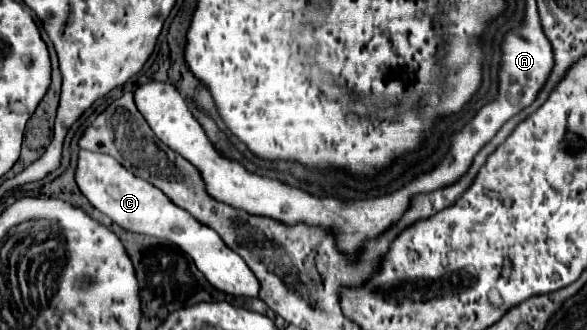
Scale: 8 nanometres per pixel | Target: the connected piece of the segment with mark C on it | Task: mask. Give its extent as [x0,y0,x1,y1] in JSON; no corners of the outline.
[74,150,260,298]

